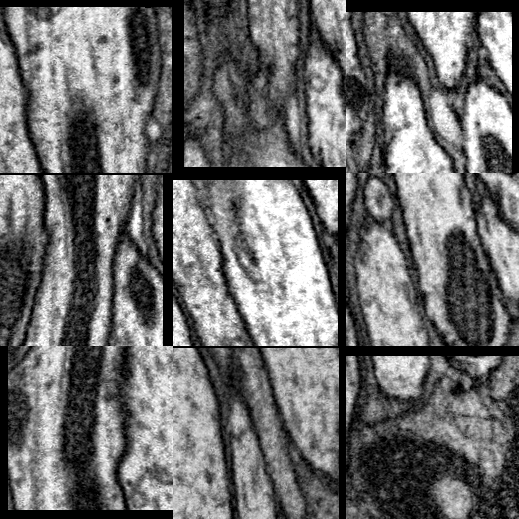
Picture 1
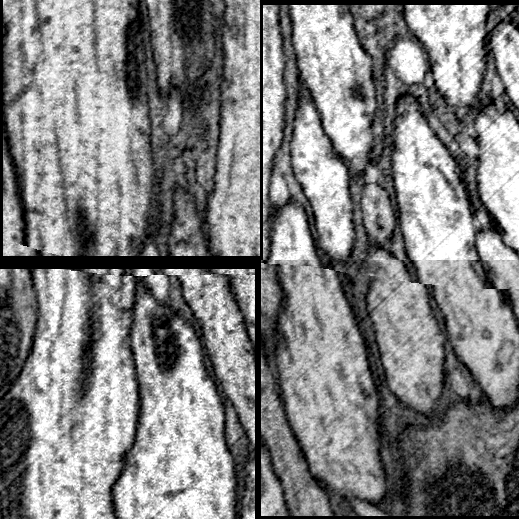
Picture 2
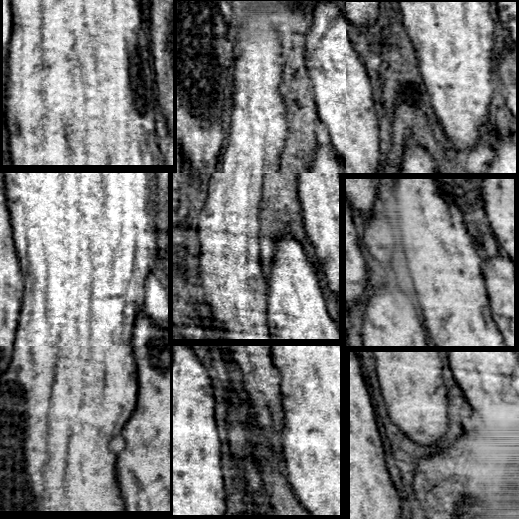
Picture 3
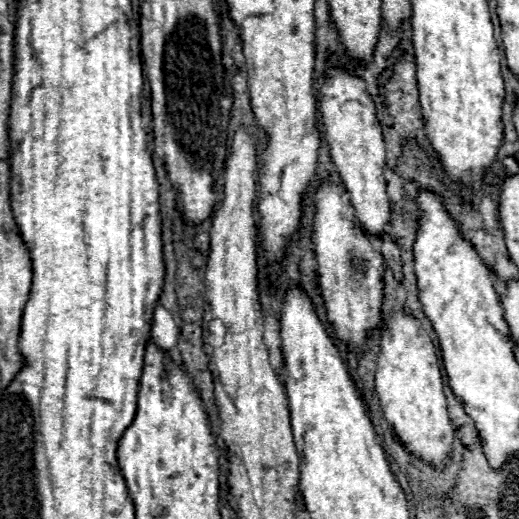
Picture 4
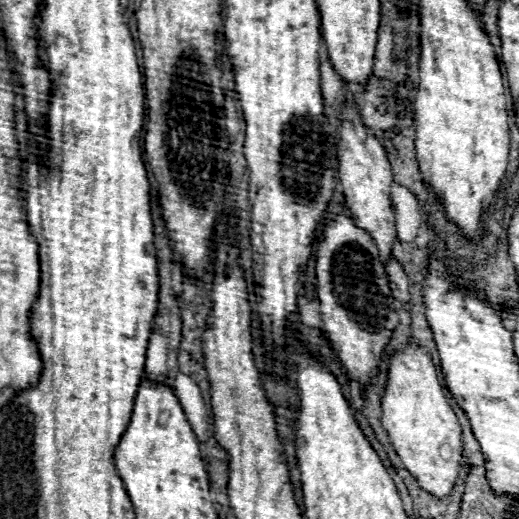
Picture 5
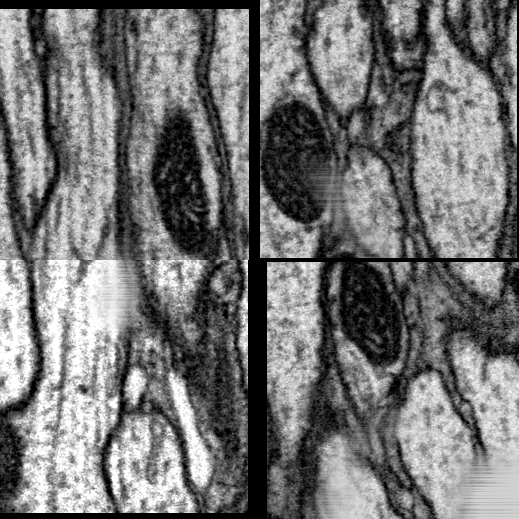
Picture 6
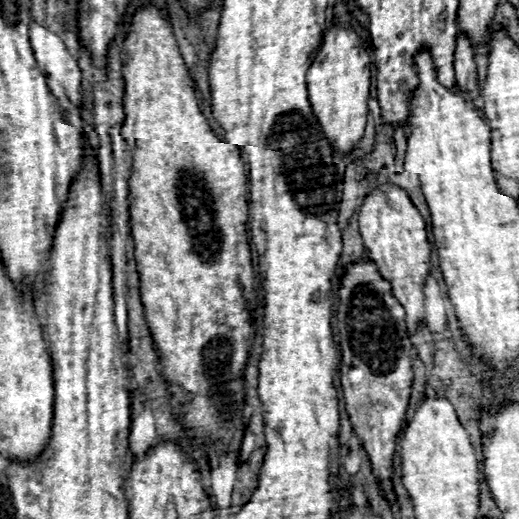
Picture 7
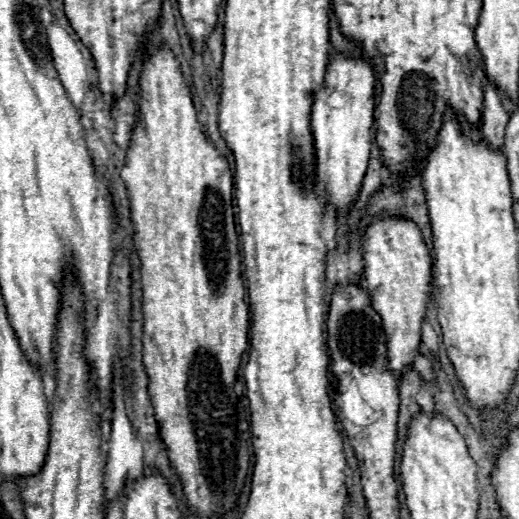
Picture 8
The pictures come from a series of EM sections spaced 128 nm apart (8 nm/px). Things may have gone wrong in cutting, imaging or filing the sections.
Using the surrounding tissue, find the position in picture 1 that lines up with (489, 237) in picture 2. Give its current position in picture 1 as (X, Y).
(489, 239)

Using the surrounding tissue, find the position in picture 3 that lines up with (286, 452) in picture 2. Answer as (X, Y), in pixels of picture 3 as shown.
(272, 449)

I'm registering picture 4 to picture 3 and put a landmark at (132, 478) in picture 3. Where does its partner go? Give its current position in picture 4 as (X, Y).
(136, 486)

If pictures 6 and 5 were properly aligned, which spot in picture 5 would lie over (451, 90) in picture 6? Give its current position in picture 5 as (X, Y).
(454, 92)

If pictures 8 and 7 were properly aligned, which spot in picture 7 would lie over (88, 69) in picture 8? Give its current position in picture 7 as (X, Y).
(72, 68)

